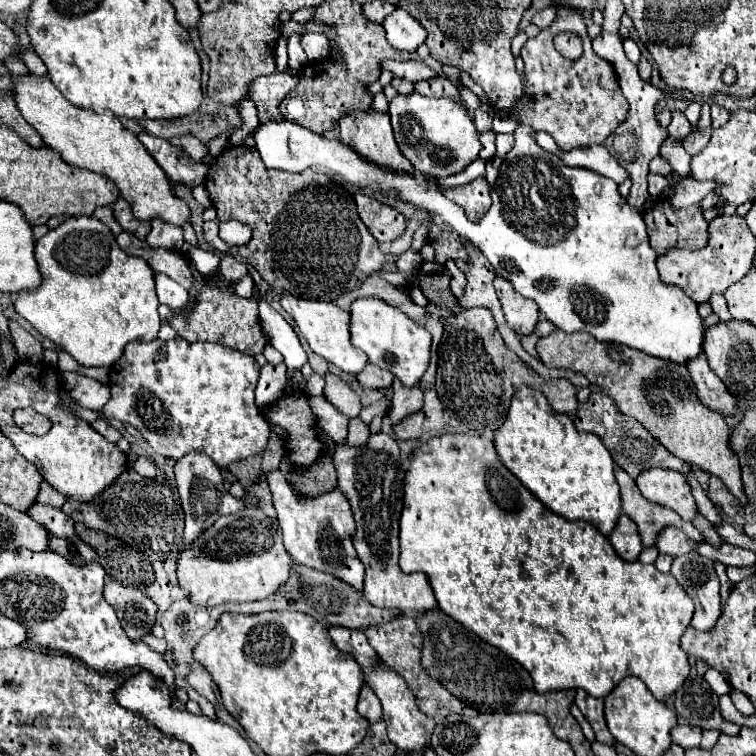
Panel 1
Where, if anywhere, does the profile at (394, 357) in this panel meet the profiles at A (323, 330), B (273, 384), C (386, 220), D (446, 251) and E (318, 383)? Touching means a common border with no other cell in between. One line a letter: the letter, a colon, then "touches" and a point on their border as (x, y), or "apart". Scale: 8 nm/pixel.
A: touches (352, 343)
B: apart
C: apart
D: apart
E: apart

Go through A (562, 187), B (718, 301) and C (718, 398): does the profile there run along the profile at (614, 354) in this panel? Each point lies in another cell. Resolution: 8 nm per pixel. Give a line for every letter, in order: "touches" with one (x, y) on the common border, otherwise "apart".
A: touches (621, 344)
B: apart
C: touches (697, 394)

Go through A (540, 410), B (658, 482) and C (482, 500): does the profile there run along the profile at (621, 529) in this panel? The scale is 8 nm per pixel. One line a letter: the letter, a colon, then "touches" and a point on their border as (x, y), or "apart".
A: touches (615, 524)
B: apart
C: touches (617, 552)

